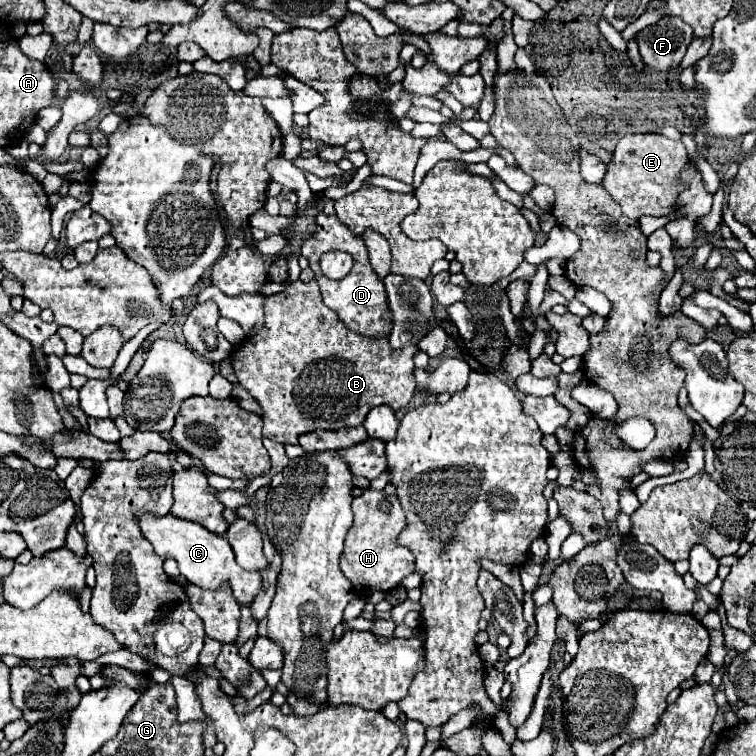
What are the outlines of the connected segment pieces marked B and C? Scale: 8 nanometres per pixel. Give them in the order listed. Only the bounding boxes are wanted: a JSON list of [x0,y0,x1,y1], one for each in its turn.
[[230,281,416,443],[136,513,262,605]]

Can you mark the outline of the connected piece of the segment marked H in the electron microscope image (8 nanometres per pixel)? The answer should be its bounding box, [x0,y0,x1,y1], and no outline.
[340,489,414,597]

